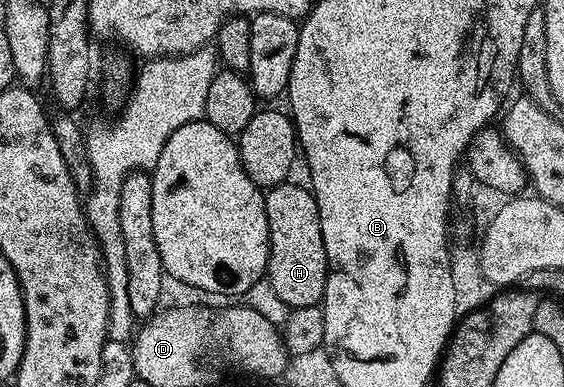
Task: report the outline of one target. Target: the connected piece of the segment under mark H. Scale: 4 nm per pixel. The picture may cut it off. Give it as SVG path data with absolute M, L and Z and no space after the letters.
M287 179L264 193L270 232L270 258L266 264L266 277L270 290L282 300L283 306L296 310L321 302L326 290L327 268L316 199L305 184L293 185L292 182Z

